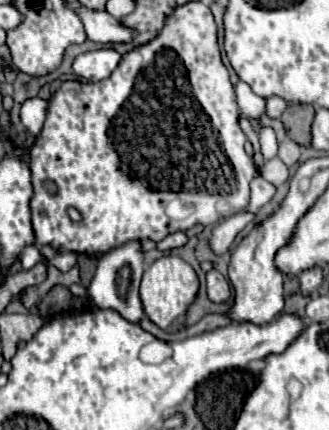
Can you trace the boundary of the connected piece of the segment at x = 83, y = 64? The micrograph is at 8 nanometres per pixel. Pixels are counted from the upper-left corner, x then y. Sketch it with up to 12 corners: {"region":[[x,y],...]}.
{"region":[[116,50],[74,58],[72,70],[88,82],[108,78],[120,62]]}

